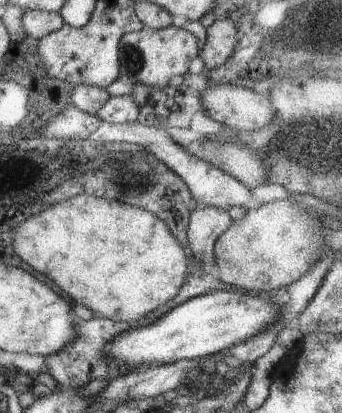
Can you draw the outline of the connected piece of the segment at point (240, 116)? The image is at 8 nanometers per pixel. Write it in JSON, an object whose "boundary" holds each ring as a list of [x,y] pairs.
{"boundary":[[[231,83],[211,85],[209,88],[203,90],[200,99],[204,110],[207,110],[209,118],[217,121],[221,126],[235,131],[251,132],[259,130],[267,123],[270,123],[276,113],[274,106],[266,94]]]}

